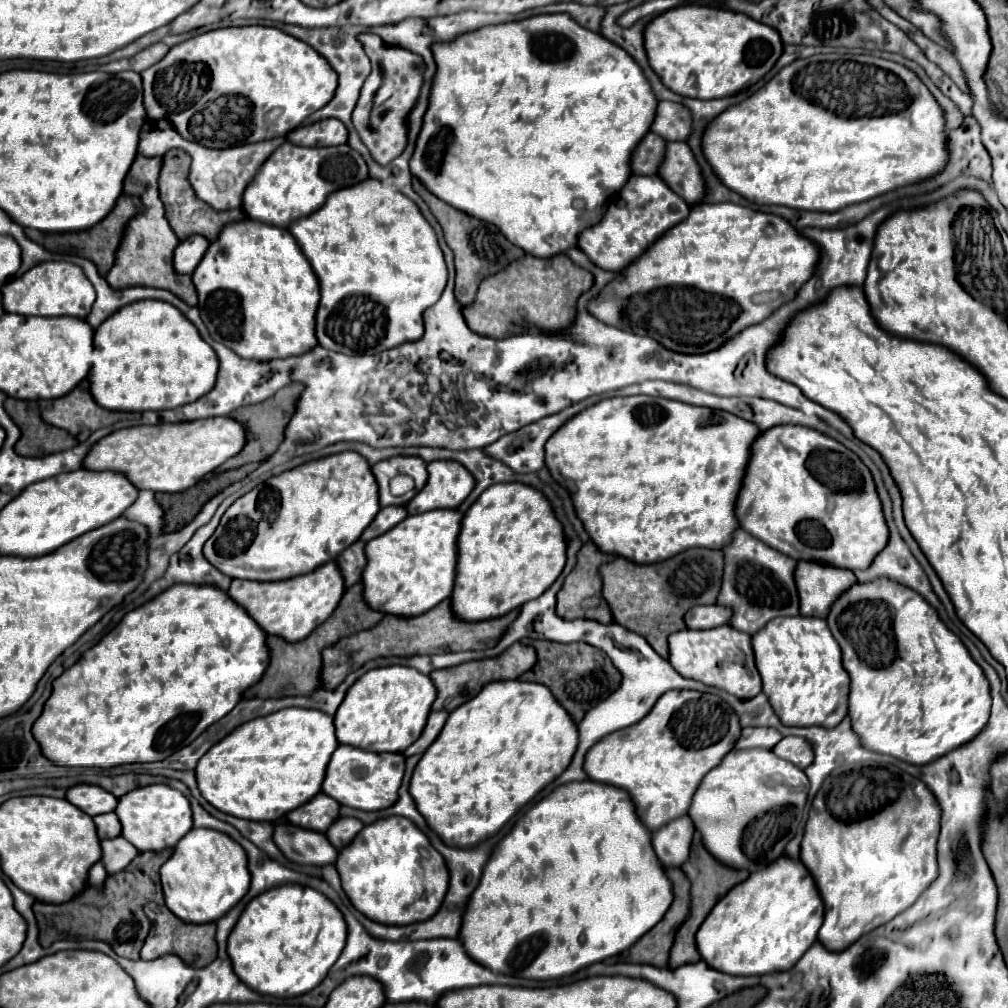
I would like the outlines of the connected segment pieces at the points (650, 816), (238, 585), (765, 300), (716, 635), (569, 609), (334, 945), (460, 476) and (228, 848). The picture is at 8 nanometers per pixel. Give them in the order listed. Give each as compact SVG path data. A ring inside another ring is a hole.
M668 691L642 721L598 741L588 751L584 769L594 781L626 789L644 825L656 831L688 813L702 777L734 749L740 729L734 709L718 695Z
M330 561L328 565L322 565L312 573L284 581L260 583L260 581L232 579L228 595L232 601L236 601L240 607L246 609L246 613L258 623L258 627L262 627L266 635L276 635L288 643L296 643L306 639L316 625L324 623L330 617L330 613L336 609L336 605L344 595L344 579L340 577L338 565Z
M698 203L690 209L690 215L680 221L676 227L668 229L668 233L660 235L660 241L654 241L636 261L632 261L630 265L626 265L616 279L612 279L596 299L588 301L588 313L592 313L596 319L600 319L606 325L612 325L616 329L622 329L626 333L634 333L634 335L646 335L656 339L660 345L664 345L670 351L676 353L708 353L712 349L718 349L728 337L740 333L740 329L754 325L756 321L762 321L764 317L768 317L768 313L772 313L776 307L780 307L784 301L790 301L790 297L796 293L796 289L800 289L800 285L804 281L808 281L808 277L812 275L812 269L816 265L816 257L818 257L818 249L816 245L812 245L812 241L808 241L806 237L802 237L794 227L790 227L790 223L786 223L786 219L776 217L776 215L768 215L768 213L760 213L754 211L750 207L742 207L742 205L734 205L734 203Z
M720 625L708 631L682 629L668 637L668 647L668 661L682 677L726 689L738 699L752 699L762 691L762 681L754 665L754 653L750 647L750 635L742 631L736 631L728 625Z
M592 541L582 545L582 549L578 551L578 561L576 561L572 573L564 579L564 585L556 595L556 599L558 599L556 613L562 619L594 619L594 621L600 621L600 623L612 623L610 607L608 607L608 603L604 601L604 597L600 593L602 579L598 575L598 567L606 561L612 561L612 559L614 559L614 555L602 553Z
M282 885L264 891L242 911L228 937L234 973L262 995L296 997L312 991L328 975L346 945L346 921L320 891L304 885Z
M434 461L428 465L426 487L408 501L408 515L432 509L456 509L472 491L472 475L454 461Z
M192 829L160 869L166 907L186 923L212 923L226 915L250 889L248 857L232 837L212 829Z

